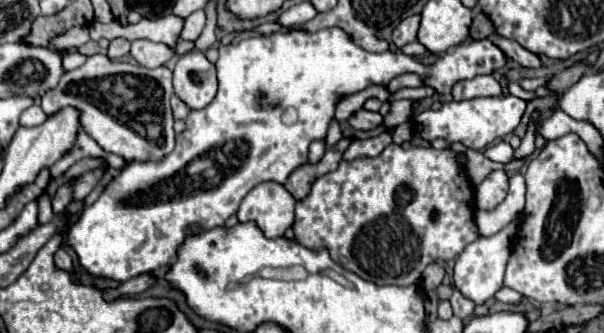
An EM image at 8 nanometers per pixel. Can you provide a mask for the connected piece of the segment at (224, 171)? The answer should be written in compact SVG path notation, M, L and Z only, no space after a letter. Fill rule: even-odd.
M293 28L291 32L273 32L269 36L253 36L243 38L227 46L219 46L217 60L217 78L219 90L217 96L201 110L191 110L185 118L187 128L177 134L175 150L161 160L145 160L133 162L125 168L117 178L109 182L97 202L87 206L81 216L67 228L67 244L77 254L79 266L97 278L111 278L117 282L131 280L139 274L151 272L159 266L165 266L173 260L177 246L185 238L185 230L191 224L201 226L221 226L225 220L237 212L241 198L253 190L253 186L273 180L285 184L285 178L301 164L307 162L309 144L317 138L325 138L329 122L335 114L335 104L341 96L355 94L371 84L387 86L393 78L415 72L425 78L427 86L433 86L437 94L449 94L453 84L465 78L475 78L479 74L493 74L495 70L505 66L505 54L493 46L489 40L481 42L463 42L451 48L443 58L439 58L433 66L423 66L415 58L403 52L367 52L357 46L345 30L341 28L323 28L319 32L305 32L301 28ZM293 110L295 118L285 122L285 114ZM211 150L219 150L219 170L215 178L197 178L199 170L187 170L189 162L211 154Z

